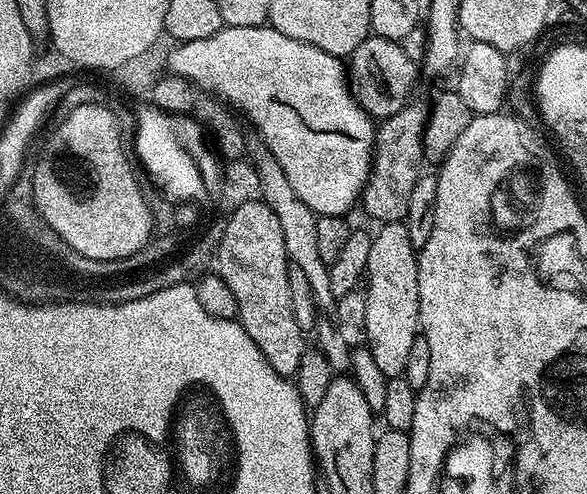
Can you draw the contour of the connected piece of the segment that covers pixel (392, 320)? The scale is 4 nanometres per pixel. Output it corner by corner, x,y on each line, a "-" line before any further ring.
403,221
385,223
379,230
372,235
366,272
368,292
364,295
364,335
368,338
366,346
385,377
399,379
406,369
406,360
416,336
422,331
416,264
418,248
410,241
410,233
406,233

